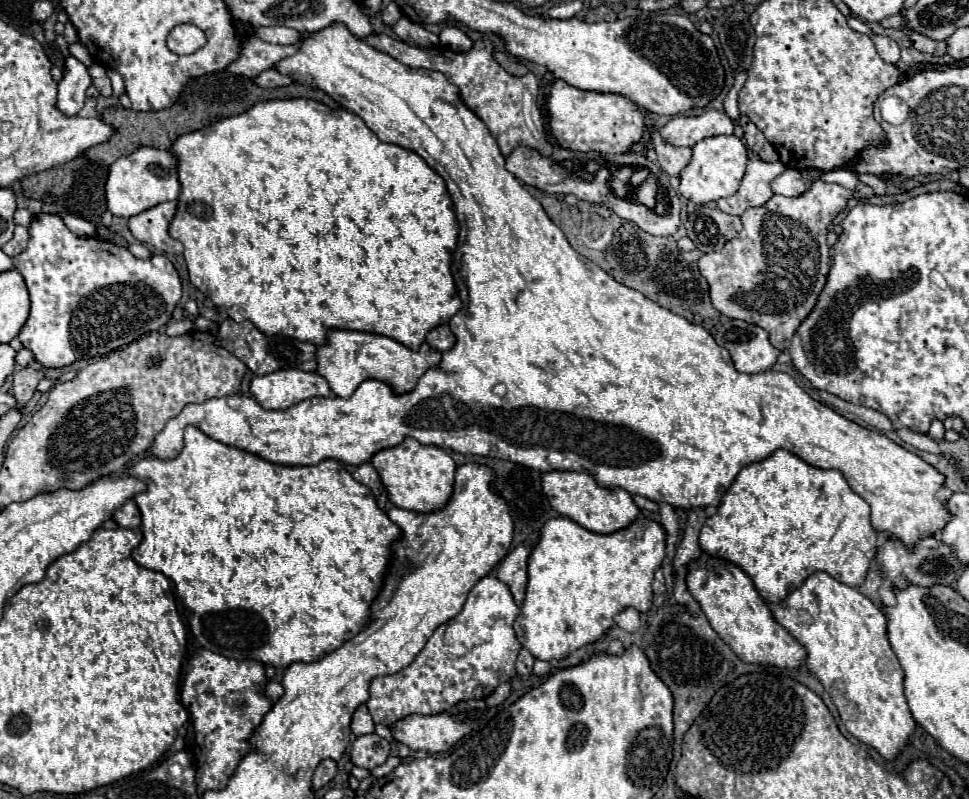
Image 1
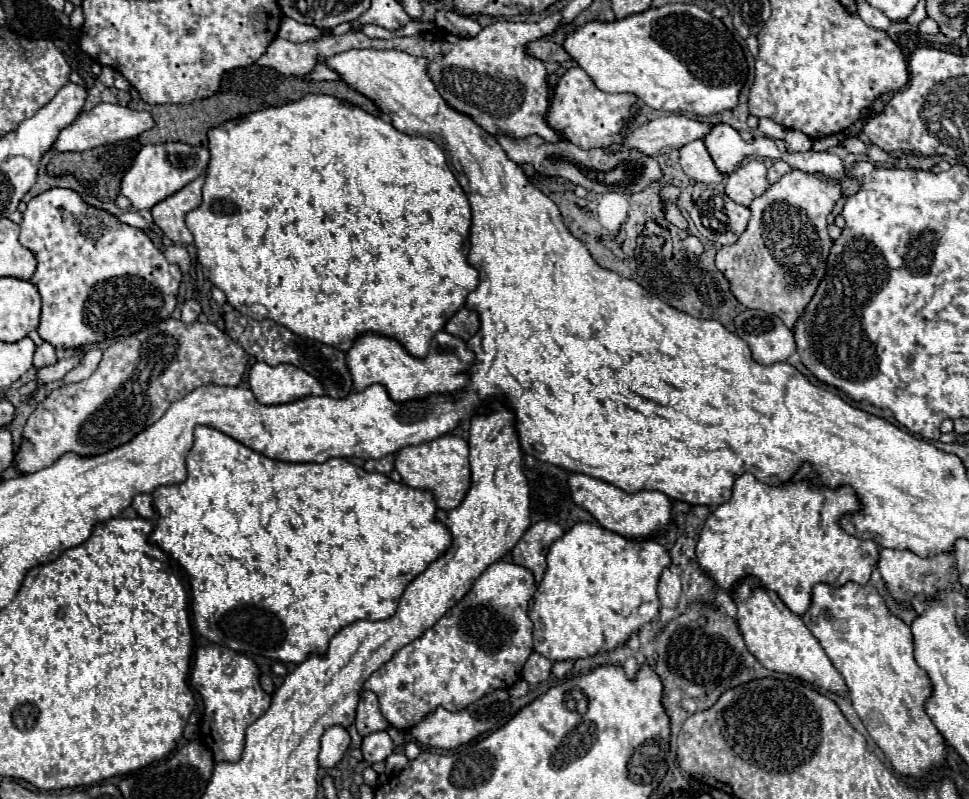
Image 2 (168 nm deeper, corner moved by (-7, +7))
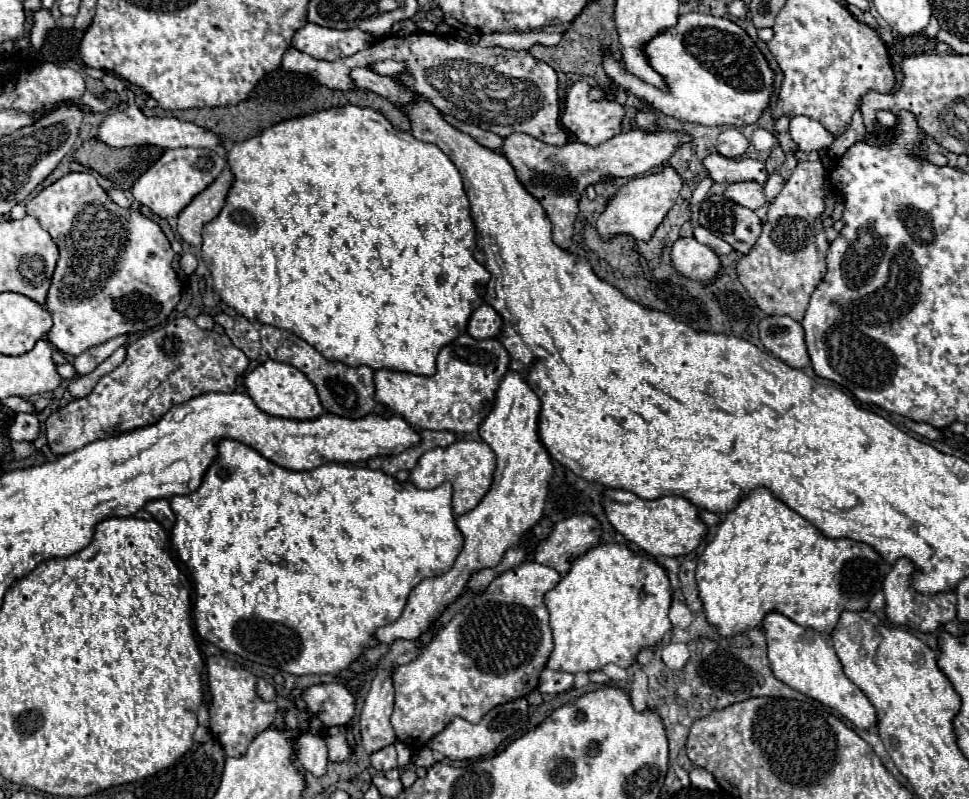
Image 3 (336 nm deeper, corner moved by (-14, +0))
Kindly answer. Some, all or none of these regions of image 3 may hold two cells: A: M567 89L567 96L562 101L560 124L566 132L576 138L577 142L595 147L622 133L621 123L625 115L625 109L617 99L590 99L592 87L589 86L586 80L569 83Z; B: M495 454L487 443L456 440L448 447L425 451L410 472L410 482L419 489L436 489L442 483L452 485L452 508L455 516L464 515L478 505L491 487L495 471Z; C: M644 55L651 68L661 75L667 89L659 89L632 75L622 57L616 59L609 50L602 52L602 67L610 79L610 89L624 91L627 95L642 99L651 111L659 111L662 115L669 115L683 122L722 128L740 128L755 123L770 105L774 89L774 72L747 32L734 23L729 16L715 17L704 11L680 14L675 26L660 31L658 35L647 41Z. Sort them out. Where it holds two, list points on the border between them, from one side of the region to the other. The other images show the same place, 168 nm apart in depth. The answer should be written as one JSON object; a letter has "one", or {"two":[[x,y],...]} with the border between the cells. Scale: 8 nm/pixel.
{"A":"one","B":"one","C":"one"}

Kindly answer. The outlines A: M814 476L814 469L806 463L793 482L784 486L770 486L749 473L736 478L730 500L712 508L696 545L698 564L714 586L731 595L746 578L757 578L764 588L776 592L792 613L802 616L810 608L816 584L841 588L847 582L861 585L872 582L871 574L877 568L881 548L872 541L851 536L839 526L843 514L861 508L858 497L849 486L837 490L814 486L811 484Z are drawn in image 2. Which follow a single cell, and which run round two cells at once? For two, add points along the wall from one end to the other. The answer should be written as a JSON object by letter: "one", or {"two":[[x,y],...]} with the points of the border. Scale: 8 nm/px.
{"A":"one"}

